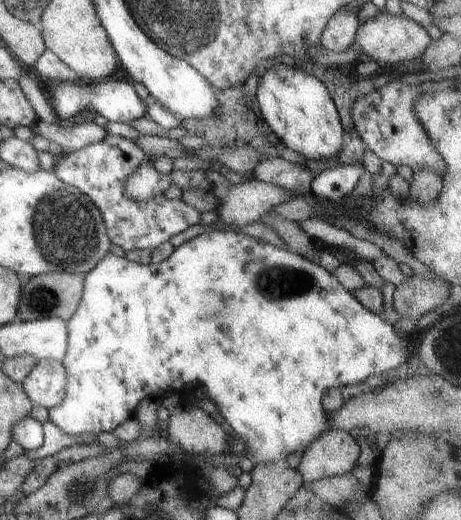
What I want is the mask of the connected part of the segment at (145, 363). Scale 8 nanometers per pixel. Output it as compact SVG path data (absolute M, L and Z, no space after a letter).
M209 230L196 235L174 248L171 255L161 263L145 266L128 261L124 257L106 255L84 274L84 285L80 301L74 313L65 320L66 349L61 359L62 367L66 371L65 393L62 401L47 409L49 420L66 435L86 433L106 434L117 425L135 415L135 409L142 399L157 399L160 401L170 395L170 377L184 385L200 385L207 391L208 399L216 407L216 411L224 418L233 433L244 445L242 455L253 464L268 463L284 460L286 455L304 449L310 441L314 441L328 425L328 412L322 409L320 403L324 391L331 387L346 387L364 381L374 373L388 372L398 365L412 358L416 335L405 338L398 337L392 325L384 323L379 315L368 311L355 296L346 291L341 283L326 269L318 266L317 261L306 259L290 250L279 249L262 240L252 238L242 232Z

